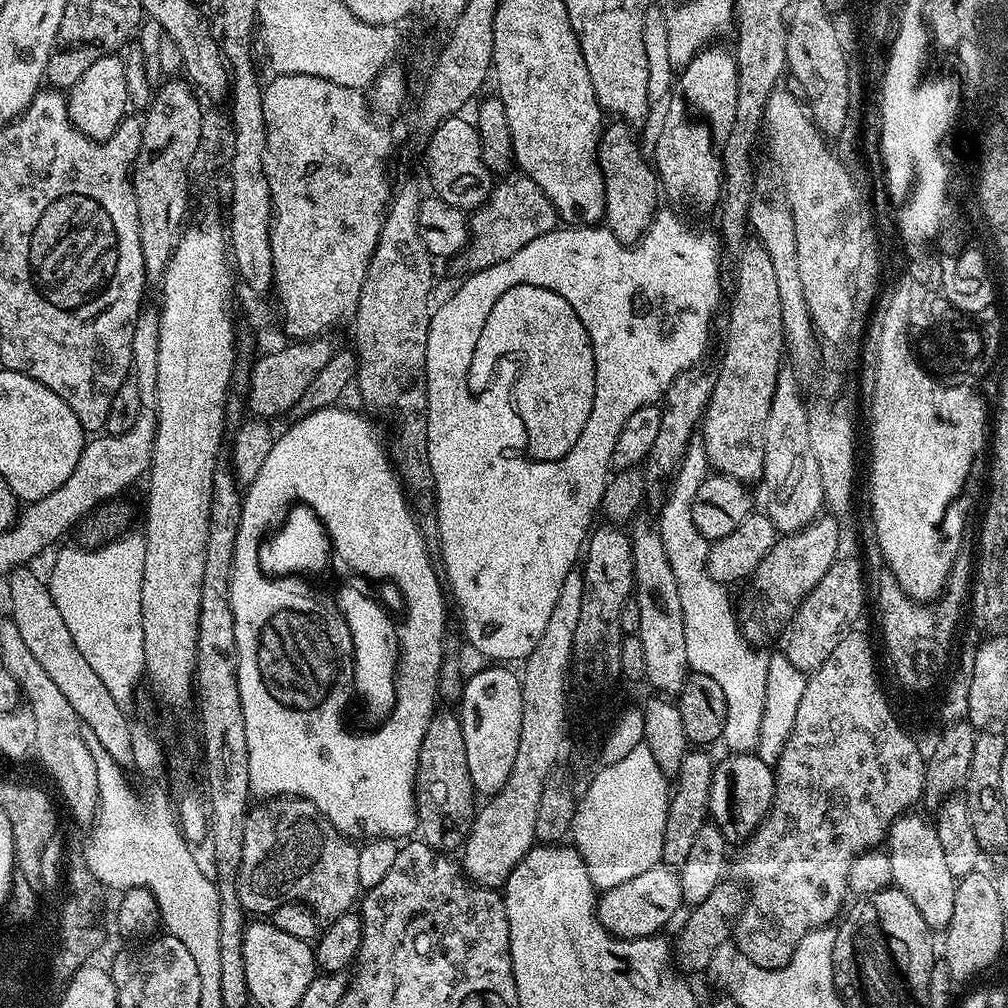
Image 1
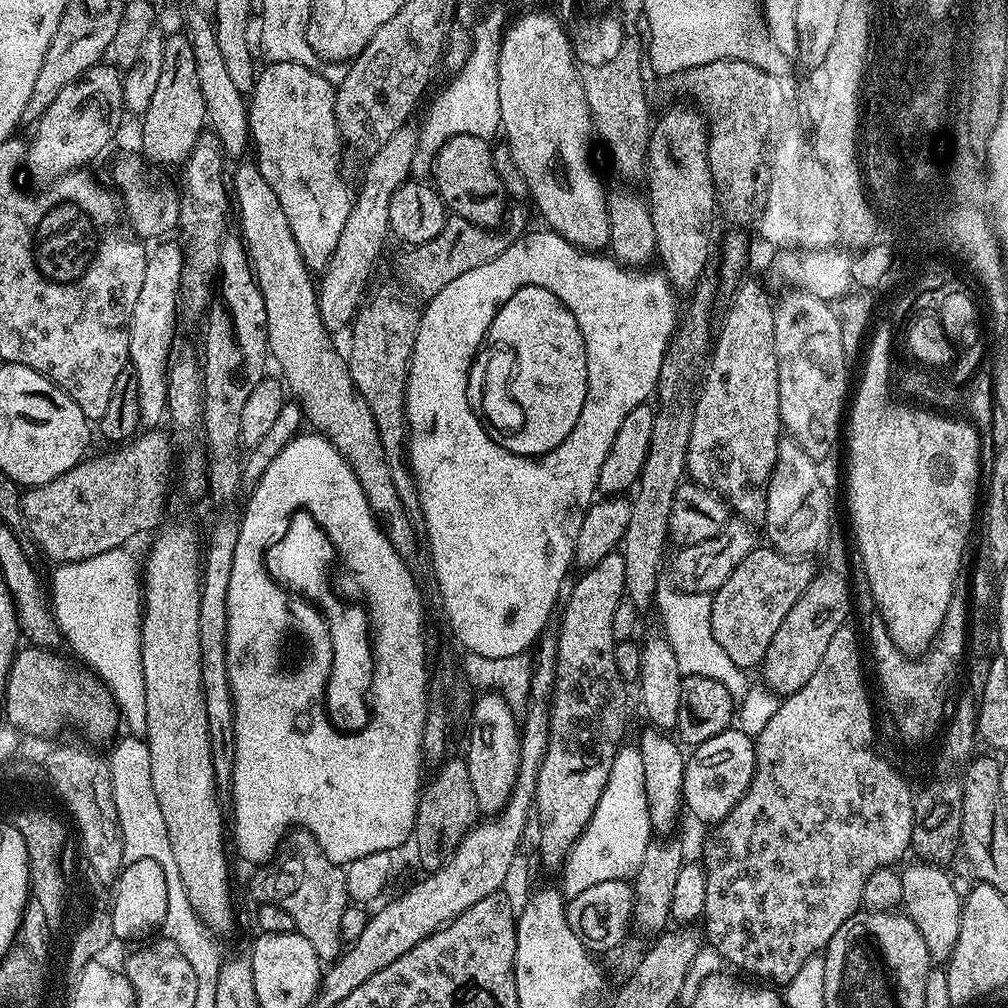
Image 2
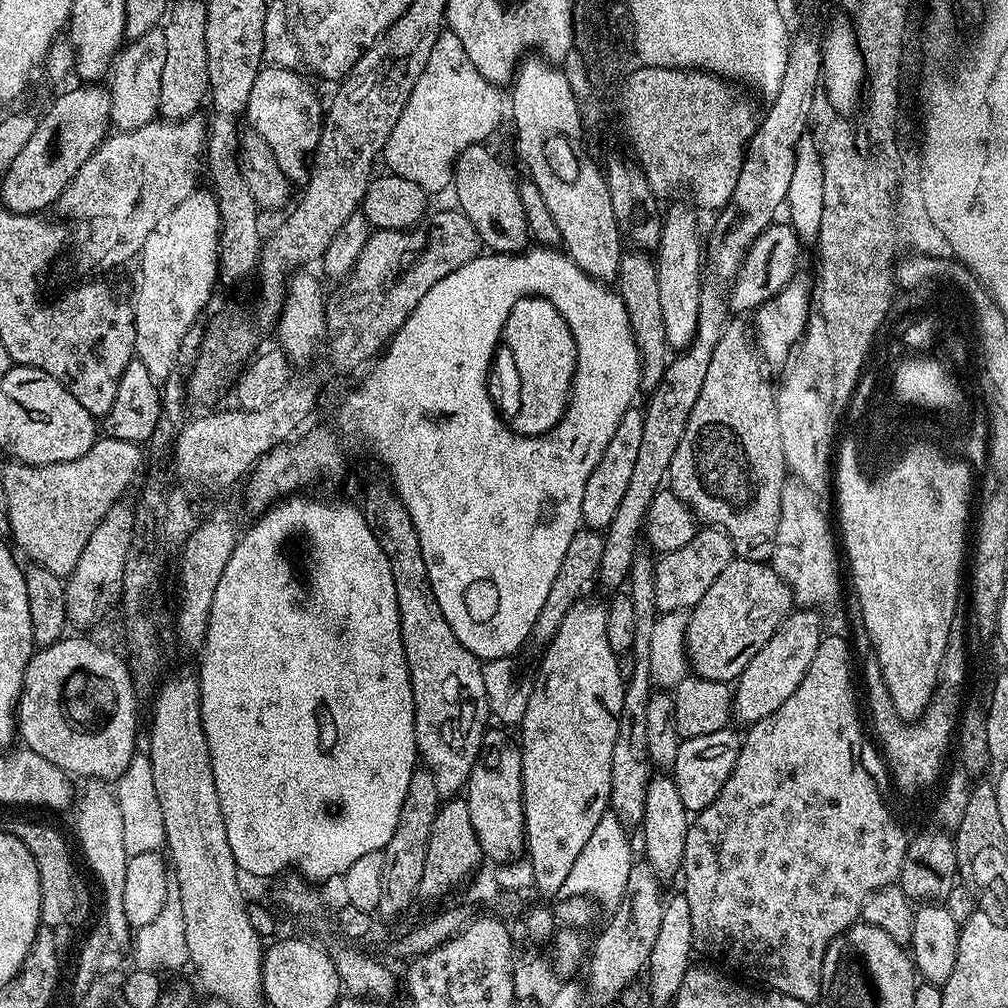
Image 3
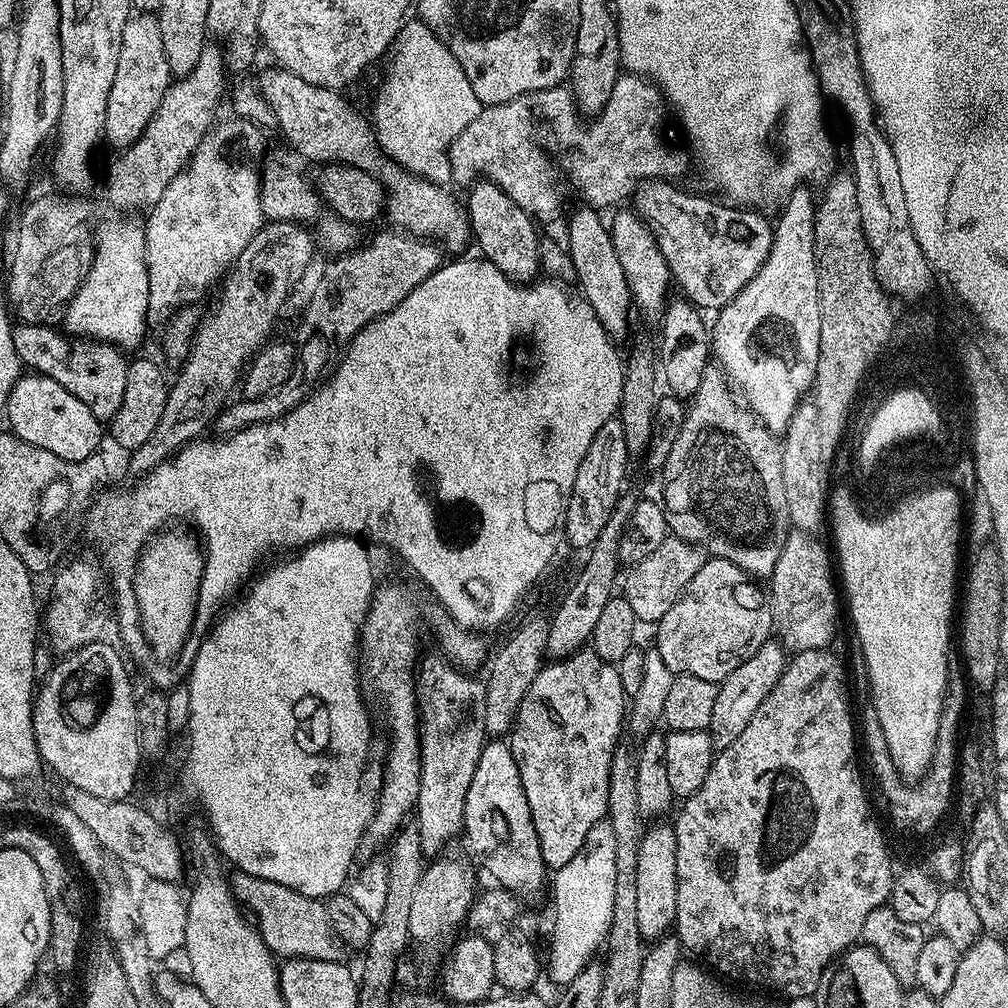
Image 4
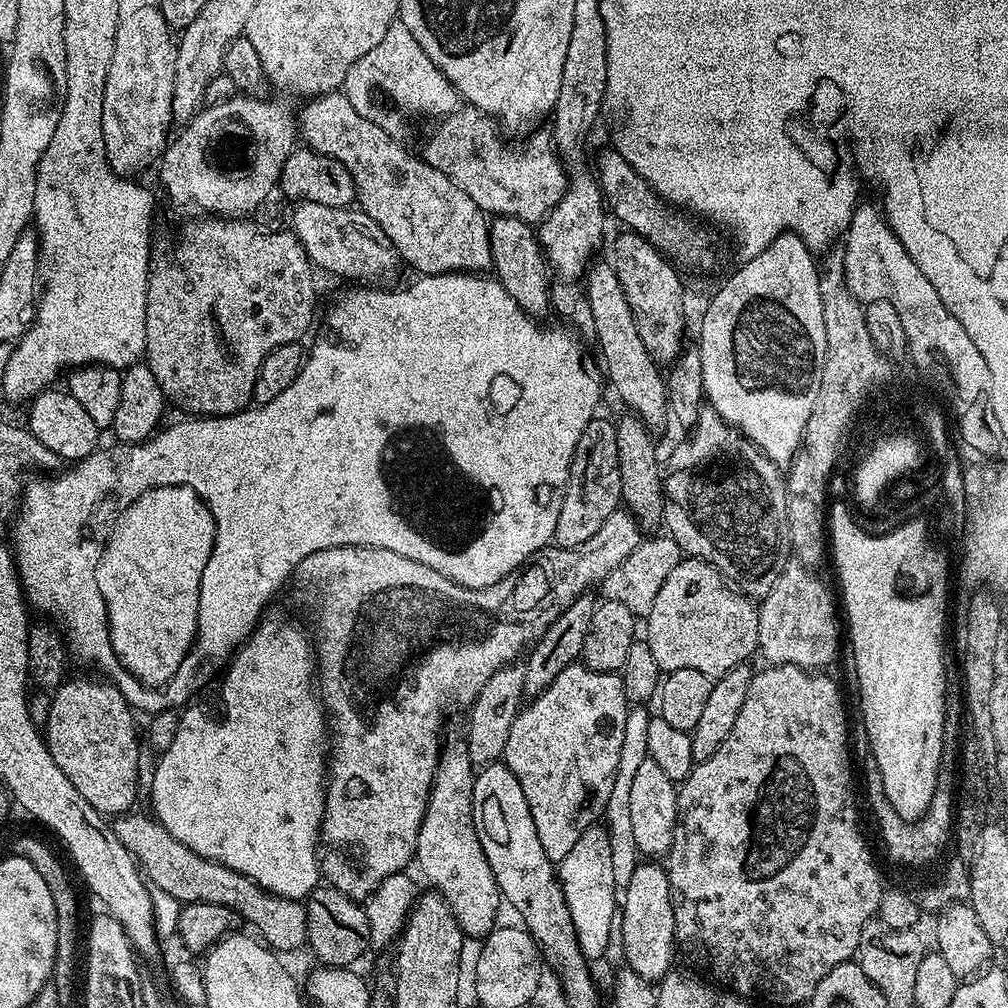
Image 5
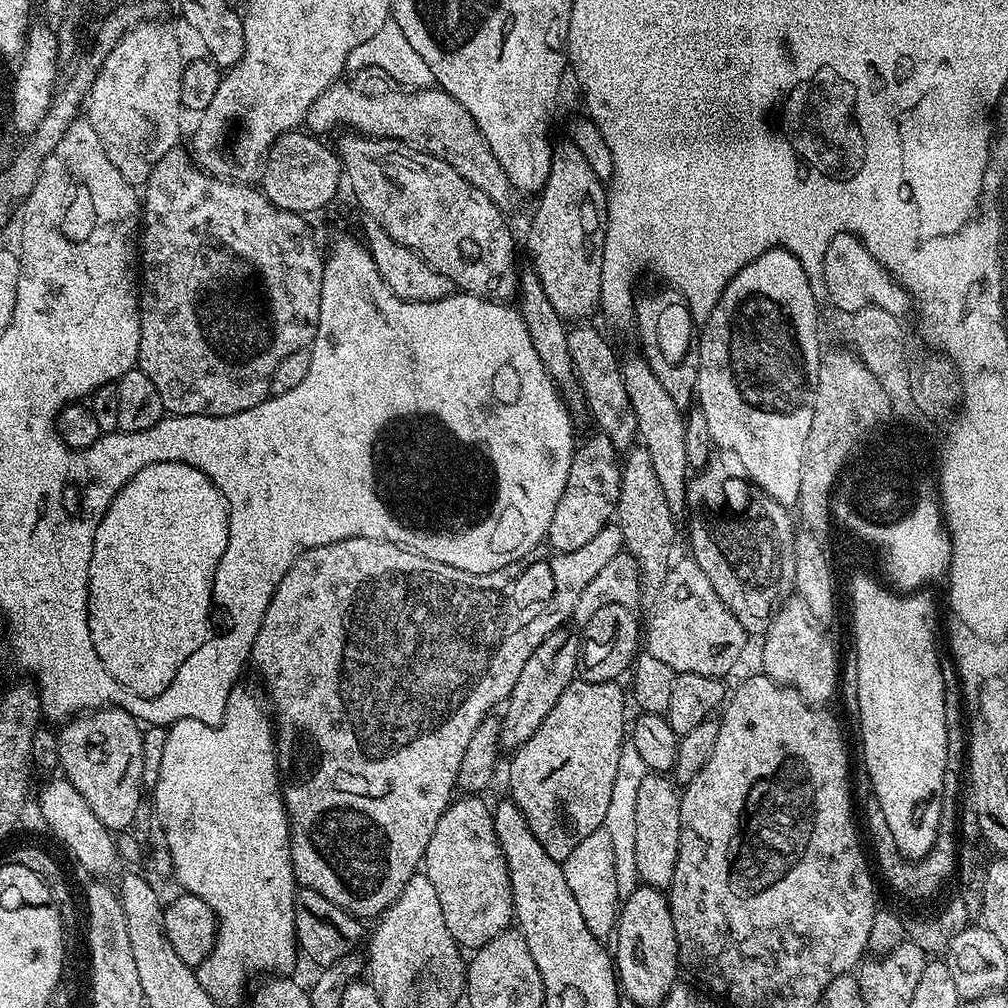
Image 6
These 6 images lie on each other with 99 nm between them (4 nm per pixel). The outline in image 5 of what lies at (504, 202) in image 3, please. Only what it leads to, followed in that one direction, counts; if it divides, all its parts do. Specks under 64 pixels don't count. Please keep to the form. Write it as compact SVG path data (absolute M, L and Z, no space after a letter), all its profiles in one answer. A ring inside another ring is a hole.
M509 216L495 217L488 225L490 248L492 250L491 271L500 285L518 302L522 311L533 318L549 315L552 299L548 293L550 287L550 269L540 247L540 237L533 225Z

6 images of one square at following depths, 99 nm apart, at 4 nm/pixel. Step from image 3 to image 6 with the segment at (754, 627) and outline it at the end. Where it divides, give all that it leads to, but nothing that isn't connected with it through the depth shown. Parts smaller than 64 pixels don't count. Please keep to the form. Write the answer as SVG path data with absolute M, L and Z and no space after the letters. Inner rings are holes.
M691 558L679 560L669 567L666 582L662 582L662 590L658 590L656 599L651 601L646 651L654 654L654 658L659 658L661 662L666 662L666 666L673 668L677 674L689 672L717 678L727 677L727 672L739 662L740 655L744 652L744 627L738 622L738 618L734 618L734 614L730 614L722 598L714 594L714 586L710 586L710 578L702 574L702 566L698 566Z

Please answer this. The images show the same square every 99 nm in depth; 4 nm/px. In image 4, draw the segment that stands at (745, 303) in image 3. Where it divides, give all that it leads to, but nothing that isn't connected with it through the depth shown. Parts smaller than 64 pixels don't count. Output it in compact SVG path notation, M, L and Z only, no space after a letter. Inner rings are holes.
M642 180L635 185L634 211L638 213L656 233L658 250L666 258L668 269L672 272L675 287L681 288L683 295L691 300L697 308L719 310L726 307L758 274L772 249L773 221L759 216L759 211L745 210L740 206L719 204L708 196L695 196L692 192L683 192L675 183L664 180Z

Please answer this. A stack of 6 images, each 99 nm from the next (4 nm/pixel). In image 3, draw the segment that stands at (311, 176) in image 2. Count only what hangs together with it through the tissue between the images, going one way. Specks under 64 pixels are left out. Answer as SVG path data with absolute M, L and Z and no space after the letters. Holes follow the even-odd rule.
M261 67L258 78L254 78L254 86L250 90L248 99L248 111L246 120L250 123L251 131L262 134L266 138L266 146L274 154L278 166L282 166L282 174L291 182L307 181L310 175L310 157L316 151L316 143L320 141L320 129L322 127L322 104L316 97L316 92L300 77L299 71L291 68Z

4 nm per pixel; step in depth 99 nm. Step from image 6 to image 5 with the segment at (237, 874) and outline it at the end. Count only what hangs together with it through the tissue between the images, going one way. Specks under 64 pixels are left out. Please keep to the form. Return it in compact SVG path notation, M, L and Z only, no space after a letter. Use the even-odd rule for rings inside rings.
M271 612L261 619L251 636L236 649L223 669L225 672L224 681L220 684L220 716L215 716L204 708L185 707L180 712L178 735L175 736L174 742L170 742L166 751L159 753L151 811L167 832L174 834L178 842L190 846L190 850L194 850L199 856L205 856L207 860L216 860L230 870L244 874L246 878L258 882L258 886L276 896L303 901L322 880L322 856L318 851L318 845L320 824L324 821L326 773L330 768L326 759L330 752L330 724L326 719L326 709L318 691L318 657L314 651L313 637L309 633L308 637L294 621L287 620L282 613Z

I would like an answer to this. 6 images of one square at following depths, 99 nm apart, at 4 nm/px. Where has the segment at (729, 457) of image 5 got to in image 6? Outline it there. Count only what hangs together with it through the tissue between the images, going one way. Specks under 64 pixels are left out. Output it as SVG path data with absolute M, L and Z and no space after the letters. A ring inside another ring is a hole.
M700 470L695 473L689 479L688 482L688 493L686 494L686 517L688 516L688 544L692 547L692 552L690 552L691 559L695 560L698 566L702 566L702 574L706 574L706 578L710 578L710 586L714 586L714 594L718 594L718 598L722 598L722 602L728 607L730 610L730 614L734 614L734 618L738 618L738 622L744 627L745 633L752 634L752 632L757 632L757 634L763 633L765 629L767 629L771 619L775 616L776 611L783 606L786 601L793 599L795 590L796 590L796 579L794 578L794 542L796 541L796 533L797 529L795 527L792 528L792 518L794 522L794 516L792 516L787 507L785 505L778 503L774 498L770 498L770 494L766 494L762 489L759 488L758 485L753 484L751 480L748 479L747 476L743 474L737 474L735 476L732 472L712 472L713 470Z

